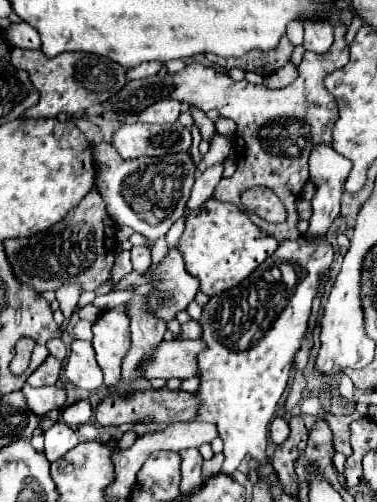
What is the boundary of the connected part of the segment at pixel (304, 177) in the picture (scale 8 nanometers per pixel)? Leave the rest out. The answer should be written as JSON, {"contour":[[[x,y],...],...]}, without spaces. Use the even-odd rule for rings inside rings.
{"contour":[[[336,25],[336,39],[328,53],[316,55],[306,51],[298,69],[298,79],[284,89],[268,89],[264,85],[252,85],[246,79],[234,81],[226,71],[216,71],[214,67],[204,67],[198,63],[188,65],[178,75],[166,77],[144,77],[140,81],[128,81],[128,85],[112,99],[104,101],[102,117],[110,121],[134,123],[136,117],[152,103],[162,99],[178,99],[180,103],[196,105],[202,111],[218,109],[222,117],[230,117],[236,121],[236,173],[232,177],[222,177],[218,187],[214,189],[214,199],[220,203],[234,203],[240,207],[242,191],[264,185],[272,189],[280,201],[284,203],[288,217],[284,223],[268,223],[260,217],[252,215],[252,221],[268,231],[268,235],[278,241],[296,239],[298,231],[298,211],[296,201],[300,199],[302,187],[308,181],[308,155],[316,145],[332,145],[332,129],[338,121],[338,109],[334,97],[324,89],[324,77],[330,73],[330,63],[346,63],[348,61],[348,45],[344,43],[346,29]],[[242,141],[242,143],[240,143]],[[242,145],[242,149],[240,149]]]}

